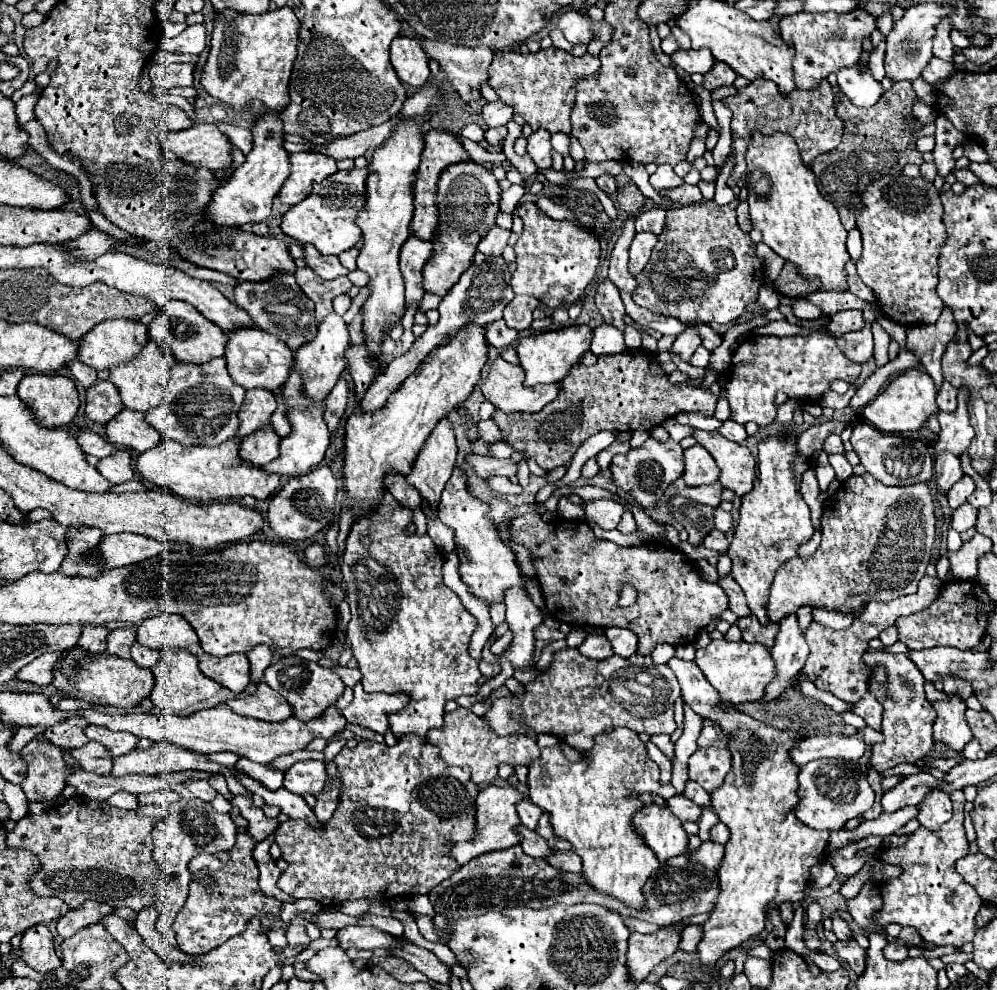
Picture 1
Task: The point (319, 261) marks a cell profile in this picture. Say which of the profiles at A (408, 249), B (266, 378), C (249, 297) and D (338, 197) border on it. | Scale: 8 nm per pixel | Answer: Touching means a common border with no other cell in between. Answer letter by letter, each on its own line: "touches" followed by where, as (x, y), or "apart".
A: apart
B: apart
C: apart
D: touches (319, 251)

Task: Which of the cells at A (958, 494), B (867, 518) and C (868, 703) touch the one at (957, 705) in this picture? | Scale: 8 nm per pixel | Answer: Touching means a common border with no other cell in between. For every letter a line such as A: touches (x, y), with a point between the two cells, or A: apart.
A: apart
B: apart
C: apart

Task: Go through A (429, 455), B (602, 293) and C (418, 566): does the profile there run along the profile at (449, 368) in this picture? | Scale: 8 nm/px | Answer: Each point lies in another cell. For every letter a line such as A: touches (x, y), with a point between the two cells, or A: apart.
A: touches (423, 444)
B: apart
C: touches (370, 505)

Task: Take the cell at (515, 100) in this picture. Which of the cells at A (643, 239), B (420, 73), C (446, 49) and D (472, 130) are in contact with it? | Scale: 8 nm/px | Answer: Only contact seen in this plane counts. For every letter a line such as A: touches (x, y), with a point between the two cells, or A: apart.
A: apart
B: apart
C: touches (489, 65)
D: apart

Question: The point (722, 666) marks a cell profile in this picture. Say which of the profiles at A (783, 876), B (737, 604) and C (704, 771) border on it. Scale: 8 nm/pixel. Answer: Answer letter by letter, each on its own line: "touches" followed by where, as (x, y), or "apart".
A: touches (708, 680)
B: apart
C: apart

